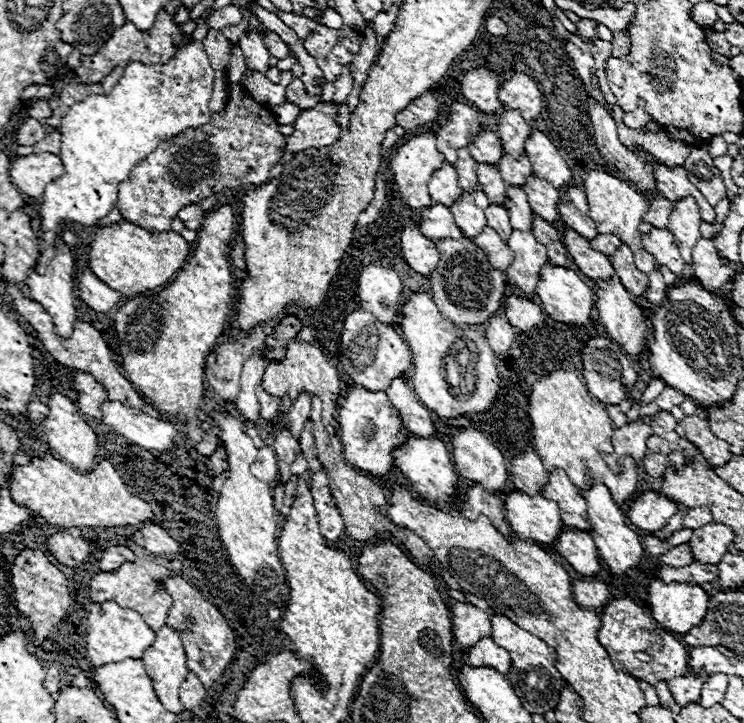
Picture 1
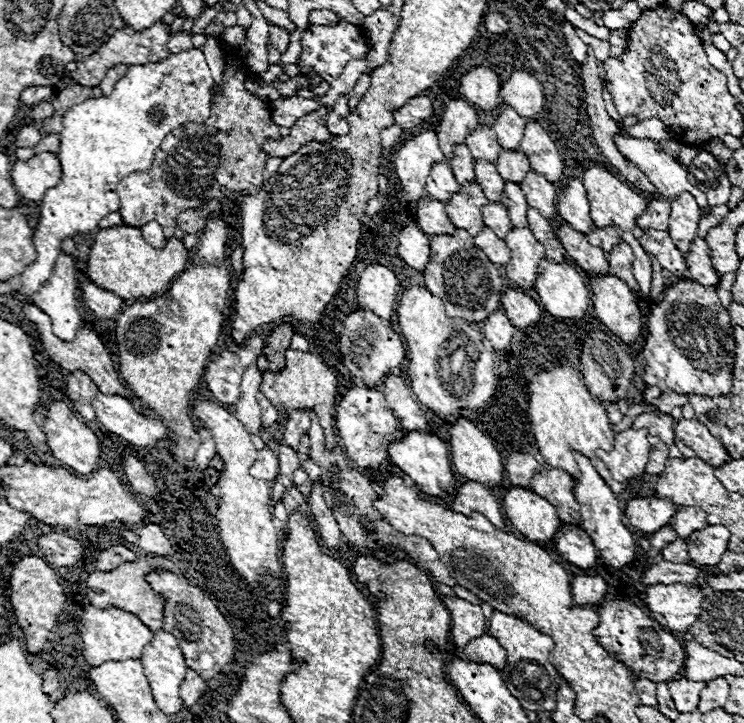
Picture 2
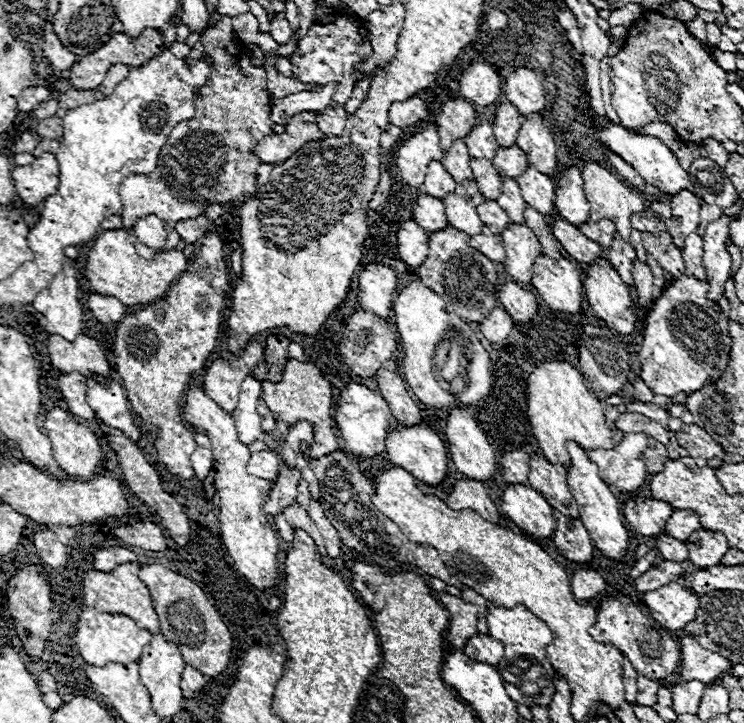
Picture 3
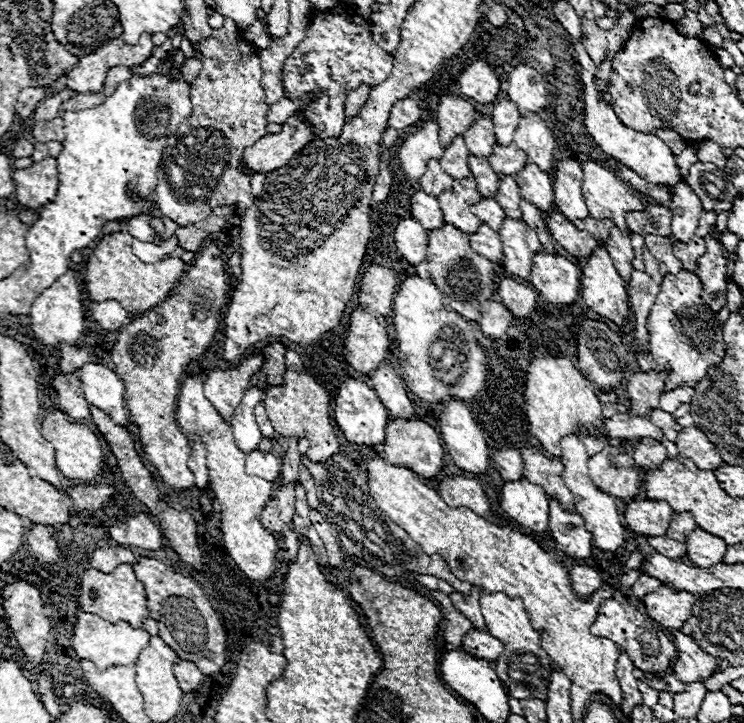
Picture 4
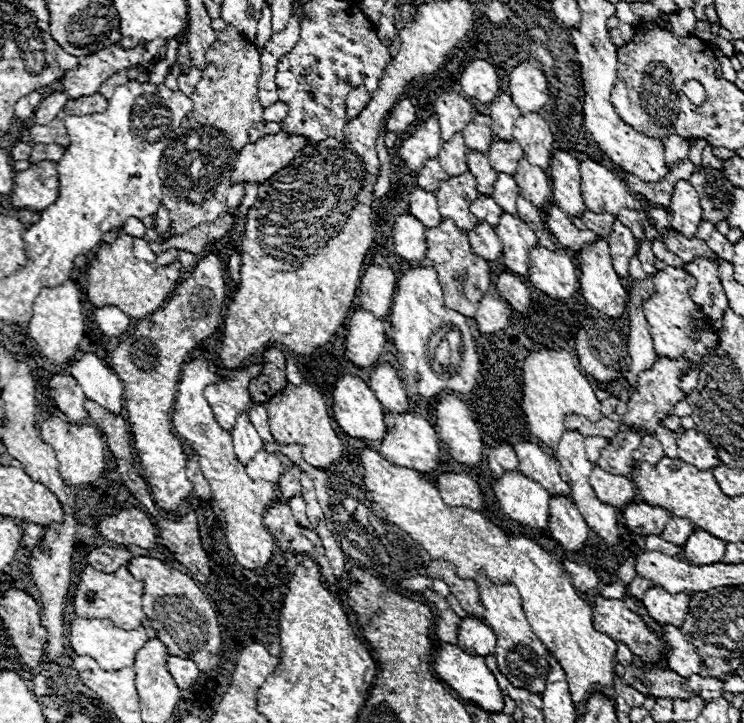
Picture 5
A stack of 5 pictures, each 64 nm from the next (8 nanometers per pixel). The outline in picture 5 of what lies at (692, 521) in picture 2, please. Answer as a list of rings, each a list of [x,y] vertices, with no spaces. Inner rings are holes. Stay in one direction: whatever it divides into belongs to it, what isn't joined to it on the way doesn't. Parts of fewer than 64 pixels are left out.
[[[672,516],[670,522],[666,524],[666,528],[662,530],[662,540],[668,540],[672,544],[678,544],[682,546],[686,542],[686,538],[690,536],[690,532],[694,530],[694,526],[686,520],[686,518],[678,518],[678,516]]]

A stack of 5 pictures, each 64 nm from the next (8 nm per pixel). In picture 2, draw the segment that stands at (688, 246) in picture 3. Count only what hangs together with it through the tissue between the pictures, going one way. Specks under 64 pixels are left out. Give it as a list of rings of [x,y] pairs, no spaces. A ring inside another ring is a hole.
[[[694,238],[690,244],[690,250],[686,254],[686,264],[690,270],[690,278],[700,282],[702,286],[714,286],[714,282],[718,280],[714,268],[710,266],[710,252],[706,246],[706,240],[702,238]]]

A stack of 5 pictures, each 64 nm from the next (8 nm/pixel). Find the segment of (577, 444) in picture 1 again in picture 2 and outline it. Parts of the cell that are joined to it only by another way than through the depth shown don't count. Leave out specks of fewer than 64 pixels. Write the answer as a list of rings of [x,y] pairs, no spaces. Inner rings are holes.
[[[554,366],[552,370],[542,370],[530,380],[530,400],[528,400],[528,416],[532,424],[532,434],[536,438],[538,450],[546,464],[554,468],[562,468],[570,472],[572,476],[578,476],[578,464],[574,462],[574,456],[570,448],[582,452],[590,458],[590,462],[598,468],[598,474],[610,484],[614,494],[620,494],[628,488],[628,484],[616,482],[606,466],[596,458],[596,450],[612,450],[612,430],[610,420],[606,416],[606,410],[602,402],[588,392],[588,388],[582,382],[582,374],[570,366]]]

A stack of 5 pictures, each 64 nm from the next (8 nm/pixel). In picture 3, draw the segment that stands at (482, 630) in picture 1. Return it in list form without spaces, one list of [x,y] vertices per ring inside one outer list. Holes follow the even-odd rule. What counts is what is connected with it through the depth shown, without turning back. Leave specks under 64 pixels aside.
[[[438,592],[438,598],[450,614],[450,622],[448,622],[444,638],[454,648],[464,648],[466,640],[478,632],[476,630],[476,610],[474,610],[474,606],[470,606],[470,604],[462,602],[460,598],[450,596],[446,592]]]

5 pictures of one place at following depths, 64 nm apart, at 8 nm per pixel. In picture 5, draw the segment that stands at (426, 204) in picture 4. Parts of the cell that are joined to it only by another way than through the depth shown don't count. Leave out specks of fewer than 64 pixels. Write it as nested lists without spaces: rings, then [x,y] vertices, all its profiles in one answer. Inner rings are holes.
[[[422,188],[412,190],[408,212],[410,212],[412,216],[416,216],[426,228],[438,226],[440,220],[442,220],[440,212],[438,212],[436,194],[434,194],[434,192],[426,192],[426,190],[422,190]]]

